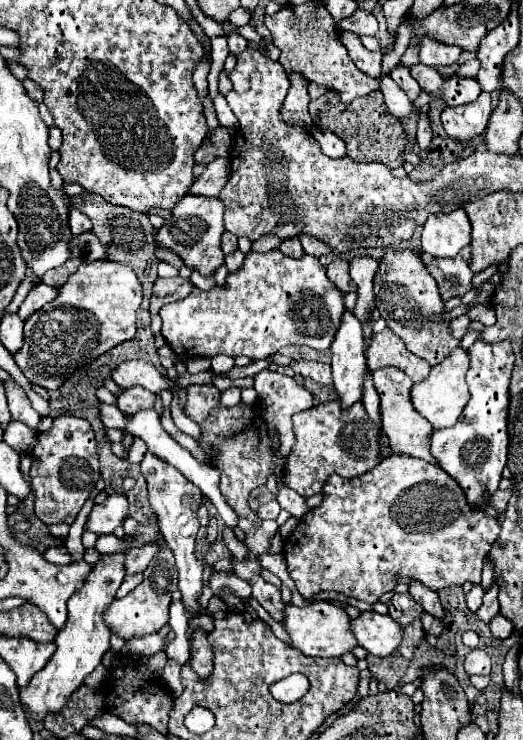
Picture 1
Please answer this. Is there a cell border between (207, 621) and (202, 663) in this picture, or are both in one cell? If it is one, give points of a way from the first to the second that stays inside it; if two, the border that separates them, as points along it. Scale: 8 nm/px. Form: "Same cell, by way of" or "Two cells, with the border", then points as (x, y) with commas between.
Two cells, with the border (190, 638), (195, 631), (205, 631), (208, 633)

